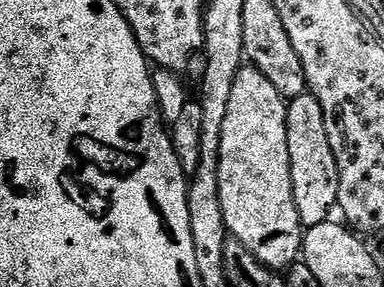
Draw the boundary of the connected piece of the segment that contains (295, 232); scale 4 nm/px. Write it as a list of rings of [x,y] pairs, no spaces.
[[[245,64],[244,68],[238,71],[238,79],[234,79],[230,103],[226,110],[226,119],[222,123],[222,151],[218,167],[218,195],[222,195],[222,215],[226,219],[229,234],[236,237],[238,243],[242,243],[242,247],[246,247],[246,251],[250,251],[250,255],[254,255],[254,259],[258,259],[258,263],[262,263],[267,269],[277,271],[287,271],[301,256],[306,232],[306,228],[299,221],[299,213],[294,201],[294,186],[291,182],[291,157],[287,146],[287,109],[286,98],[278,95],[278,90],[268,82],[266,75],[262,75],[262,71],[258,71],[253,65]]]

